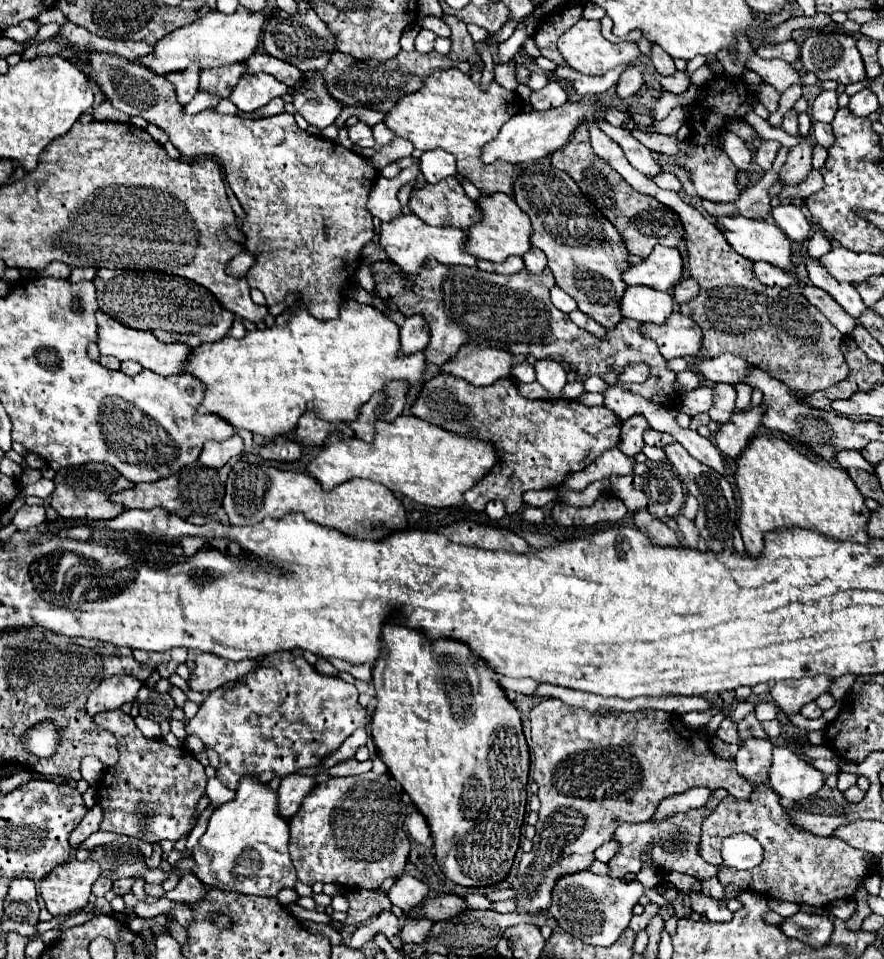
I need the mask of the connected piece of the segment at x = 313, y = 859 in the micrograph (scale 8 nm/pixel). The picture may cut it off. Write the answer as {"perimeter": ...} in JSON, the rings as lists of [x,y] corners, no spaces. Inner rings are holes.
{"perimeter":[[[368,771],[368,773],[362,773],[362,775],[348,775],[348,777],[336,777],[336,779],[330,779],[330,781],[324,781],[320,785],[314,787],[312,795],[308,795],[308,799],[304,799],[300,811],[290,819],[290,855],[292,855],[292,861],[294,861],[294,867],[298,871],[298,879],[306,885],[312,885],[314,881],[320,881],[320,883],[334,883],[334,885],[346,885],[346,887],[352,887],[352,889],[376,889],[382,885],[384,879],[388,877],[400,877],[406,869],[406,863],[408,863],[408,853],[410,853],[410,839],[406,835],[406,829],[404,829],[404,821],[406,821],[406,803],[402,801],[400,793],[396,791],[396,787],[392,785],[390,781],[390,775],[384,773],[384,775],[378,775],[374,771]]]}

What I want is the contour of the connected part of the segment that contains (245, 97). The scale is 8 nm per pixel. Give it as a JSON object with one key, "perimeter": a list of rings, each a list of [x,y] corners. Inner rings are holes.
{"perimeter":[[[244,73],[242,79],[238,81],[238,85],[234,87],[230,101],[240,111],[250,113],[250,111],[264,107],[270,99],[282,97],[286,93],[288,93],[288,87],[268,73],[260,73],[260,75]]]}

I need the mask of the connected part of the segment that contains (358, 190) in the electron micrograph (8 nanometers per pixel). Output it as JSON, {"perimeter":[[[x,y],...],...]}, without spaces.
{"perimeter":[[[88,55],[88,61],[92,79],[116,109],[128,115],[140,115],[148,123],[164,129],[184,157],[218,157],[224,165],[226,181],[246,211],[246,219],[238,219],[240,229],[246,235],[246,249],[248,253],[256,253],[256,263],[246,273],[246,279],[250,287],[264,293],[266,305],[272,307],[284,303],[288,295],[294,295],[294,307],[306,307],[316,319],[336,319],[340,315],[340,305],[346,299],[346,287],[354,285],[354,273],[362,263],[362,249],[374,239],[372,215],[366,207],[370,191],[378,179],[372,159],[362,157],[336,141],[302,131],[290,113],[266,119],[240,119],[238,115],[220,115],[214,109],[208,109],[198,115],[188,115],[176,101],[176,93],[166,77],[152,75],[146,67],[140,67],[140,63],[114,55]]]}

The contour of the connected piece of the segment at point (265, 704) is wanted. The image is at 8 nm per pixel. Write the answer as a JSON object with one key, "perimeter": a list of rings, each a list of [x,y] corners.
{"perimeter":[[[284,651],[280,655],[270,655],[270,659],[264,657],[258,671],[244,677],[240,683],[228,683],[212,691],[200,705],[196,717],[186,723],[186,731],[188,735],[198,735],[206,747],[212,747],[220,755],[216,777],[224,787],[236,789],[240,777],[246,773],[252,773],[266,783],[272,777],[284,777],[300,769],[316,767],[328,751],[334,751],[346,737],[364,727],[366,709],[358,703],[358,695],[354,685],[340,677],[322,675],[304,657],[294,657],[290,651]]]}

